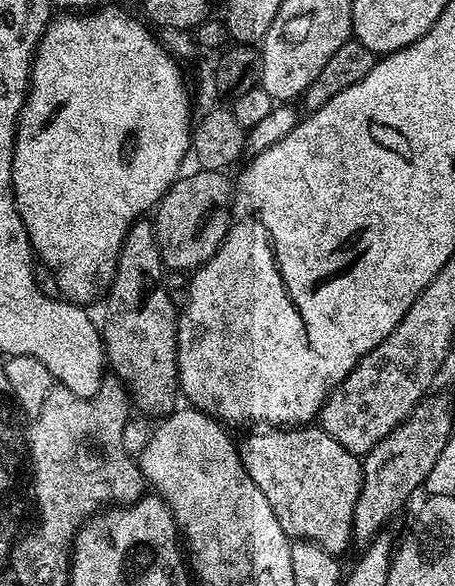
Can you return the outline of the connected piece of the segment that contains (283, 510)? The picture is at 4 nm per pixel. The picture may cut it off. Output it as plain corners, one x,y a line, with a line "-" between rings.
266,426
261,430
250,430
243,440
237,441
240,462
248,470
248,478
256,482
260,494
268,498
280,530
291,541
307,540
320,546
336,558
352,544
354,531
352,518
356,510
356,498
360,498
362,489
362,460
353,456
336,438
329,436
320,426

